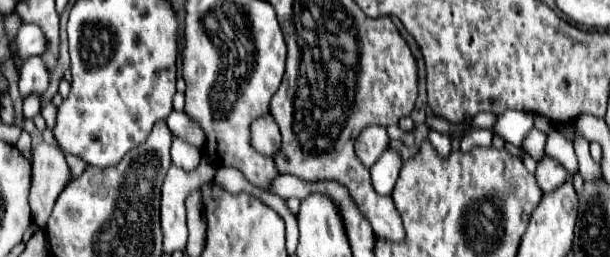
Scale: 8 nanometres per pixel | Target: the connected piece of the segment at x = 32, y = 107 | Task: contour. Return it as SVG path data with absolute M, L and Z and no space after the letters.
M29 95L25 101L23 101L23 113L27 119L33 119L41 109L41 97L37 95Z

